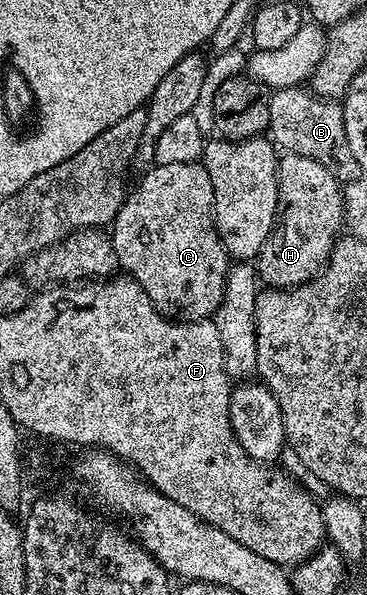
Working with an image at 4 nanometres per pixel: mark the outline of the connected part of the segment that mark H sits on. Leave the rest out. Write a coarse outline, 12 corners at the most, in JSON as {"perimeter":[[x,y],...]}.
{"perimeter":[[283,153],[278,216],[256,259],[270,288],[303,286],[345,216],[324,164]]}

